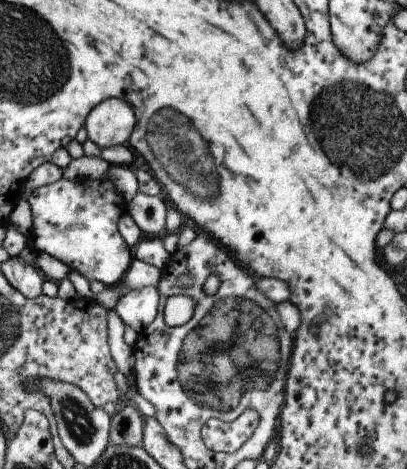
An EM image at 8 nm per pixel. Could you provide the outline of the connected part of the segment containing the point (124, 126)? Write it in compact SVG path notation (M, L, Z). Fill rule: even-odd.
M106 98L90 110L84 122L88 140L102 150L122 146L126 140L130 140L134 126L134 110L126 100L120 98Z

